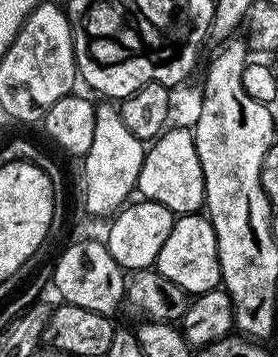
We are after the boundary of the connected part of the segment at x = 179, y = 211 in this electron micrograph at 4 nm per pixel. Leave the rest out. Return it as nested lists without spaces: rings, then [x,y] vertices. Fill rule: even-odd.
[[[167,127],[166,131],[147,147],[144,166],[140,166],[136,192],[141,199],[160,202],[160,206],[168,206],[168,210],[178,216],[188,216],[203,211],[206,203],[204,174],[200,166],[200,158],[196,154],[194,134],[189,127]]]

